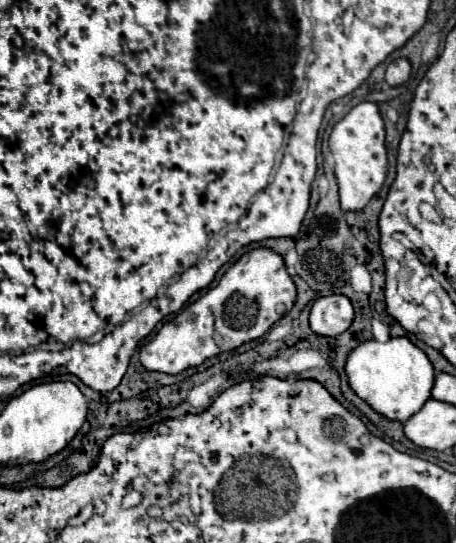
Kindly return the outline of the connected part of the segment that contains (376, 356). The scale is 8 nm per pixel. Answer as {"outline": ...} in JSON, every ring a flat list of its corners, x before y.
{"outline":[[405,336,391,338,383,344,377,340,361,342,349,352,345,372,351,390,361,400,365,400,377,414,399,422,405,422,431,398,431,388,435,380,433,364,429,364,425,352,419,350]]}

